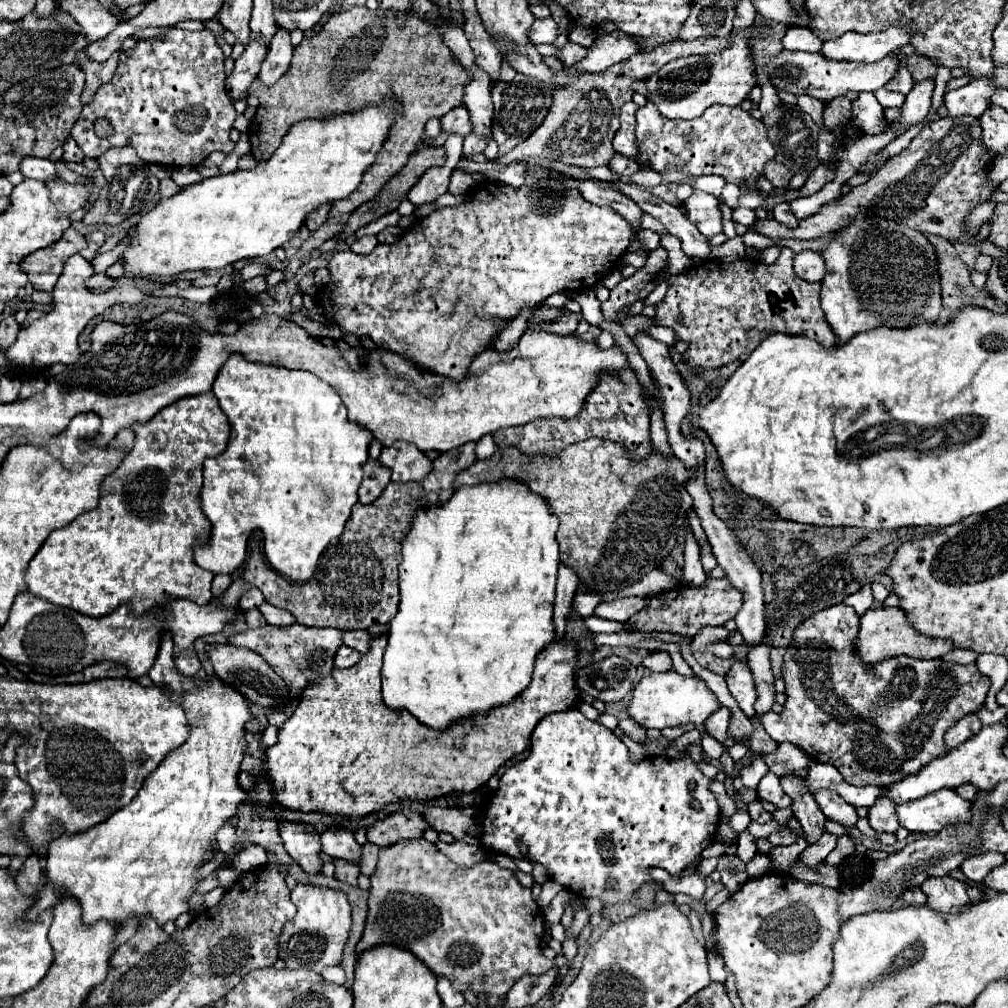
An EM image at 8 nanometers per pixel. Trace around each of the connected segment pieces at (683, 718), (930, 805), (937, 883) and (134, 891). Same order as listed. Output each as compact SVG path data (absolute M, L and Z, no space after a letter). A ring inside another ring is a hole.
M665 671L665 673L651 673L649 677L643 677L633 691L629 713L631 719L641 723L649 729L665 729L665 727L679 727L679 725L701 725L705 719L715 713L715 709L721 707L721 701L715 697L715 693L707 687L707 683L697 677L685 677L677 671Z
M939 789L923 799L901 803L899 823L909 831L937 833L939 829L953 825L965 825L971 821L973 801L963 799L955 789Z
M951 875L929 877L921 885L921 891L927 895L927 905L931 905L935 911L945 911L945 913L957 913L965 905L983 899L981 889L957 881Z
M169 631L161 635L159 655L149 671L149 677L155 685L169 687L173 691L173 697L185 709L191 735L185 745L175 749L175 753L169 753L159 763L155 773L151 773L151 777L143 781L131 805L119 809L95 829L77 835L61 835L51 843L43 871L47 875L47 883L39 891L39 905L31 909L31 917L35 917L39 909L53 907L57 901L57 893L53 891L53 887L61 887L81 901L85 923L107 919L121 925L131 915L151 915L159 919L161 925L165 925L167 921L177 919L181 913L189 911L189 899L199 885L199 871L209 861L215 861L217 855L227 857L217 847L217 831L223 825L231 825L237 809L247 803L247 791L239 785L239 767L247 749L245 723L253 717L251 701L241 691L221 681L217 675L197 679L179 673L173 659L173 637Z

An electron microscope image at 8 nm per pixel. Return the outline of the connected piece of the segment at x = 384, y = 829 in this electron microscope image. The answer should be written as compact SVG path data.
M411 809L391 813L367 829L367 839L379 847L395 845L401 839L419 839L429 825Z

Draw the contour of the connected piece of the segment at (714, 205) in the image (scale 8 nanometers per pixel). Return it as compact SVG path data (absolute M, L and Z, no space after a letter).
M695 189L693 195L681 205L687 219L697 225L705 237L723 233L723 215L719 211L719 199L705 191Z

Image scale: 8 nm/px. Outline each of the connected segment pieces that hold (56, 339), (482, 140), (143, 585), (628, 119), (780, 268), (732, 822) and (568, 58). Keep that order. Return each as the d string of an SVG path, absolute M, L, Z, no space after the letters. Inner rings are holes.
M131 229L111 251L105 251L105 253L99 253L91 263L81 257L81 255L73 255L67 259L65 263L65 269L53 289L53 309L35 319L29 327L21 329L15 343L5 349L5 357L9 361L9 367L13 369L19 367L19 369L25 369L29 371L27 367L35 367L35 369L43 369L43 367L49 367L49 365L55 365L55 363L63 363L63 365L71 365L79 359L79 345L77 345L77 337L79 333L83 331L83 327L89 323L91 317L103 313L103 309L111 303L117 303L117 301L123 301L123 299L115 299L115 295L103 295L103 293L93 293L87 289L87 279L97 271L97 273L103 273L109 265L117 263L121 259L121 255L125 253L125 249L131 245L131 233L135 229Z
M469 133L463 143L463 155L477 155L483 153L487 147L487 137L481 137L477 133Z
M209 391L209 393L201 393L201 395L191 395L191 397L183 397L183 399L177 399L175 403L163 407L159 413L155 413L153 419L149 419L147 423L139 423L133 427L135 429L135 445L133 449L127 453L127 457L121 461L121 465L109 473L103 483L101 483L101 499L99 499L99 505L95 511L89 511L89 513L83 513L79 515L75 521L71 521L69 525L53 531L49 535L49 539L43 543L43 547L37 551L37 555L29 561L29 567L25 571L25 583L27 583L27 591L35 597L41 597L49 603L55 603L55 605L61 605L61 607L69 607L73 611L79 611L87 617L103 617L103 615L109 615L113 613L115 609L119 609L121 605L127 605L131 615L143 615L147 613L151 607L159 605L161 601L169 601L169 599L189 599L193 603L199 603L199 605L207 605L211 603L213 595L211 595L211 579L213 579L213 573L207 571L207 569L201 569L195 559L193 559L193 547L199 543L199 541L207 541L207 537L211 537L211 523L209 519L203 515L203 509L201 509L201 469L203 469L203 461L207 457L215 457L219 453L223 453L227 441L229 441L229 421L227 421L227 415L221 411L219 407L219 401L217 397Z
M629 101L627 105L623 105L621 109L621 127L613 139L613 147L617 153L627 155L627 157L639 157L639 145L635 139L635 113L637 113L637 105L633 101Z
M783 247L779 259L771 265L749 257L731 263L719 259L697 263L669 279L667 295L659 303L655 317L659 325L673 327L677 339L689 341L691 347L683 357L697 369L729 365L743 353L751 353L763 337L775 331L807 335L831 347L837 343L837 337L819 305L821 283L809 283L797 277L793 257L795 253Z
M739 809L739 813L737 815L733 815L733 817L729 818L729 825L733 827L733 830L739 834L743 832L749 823L752 821L749 813L745 813L743 809Z
M569 41L569 43L561 49L559 59L561 59L561 63L563 63L563 65L571 65L571 63L579 63L581 59L585 59L585 57L587 57L587 53L589 53L589 49L587 49L587 47L577 45L577 43L571 43L571 41Z

